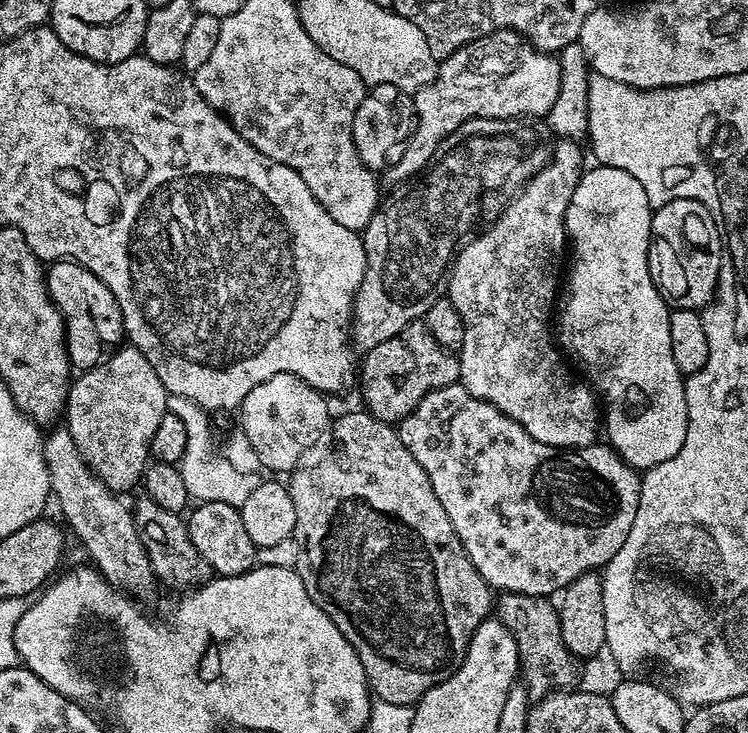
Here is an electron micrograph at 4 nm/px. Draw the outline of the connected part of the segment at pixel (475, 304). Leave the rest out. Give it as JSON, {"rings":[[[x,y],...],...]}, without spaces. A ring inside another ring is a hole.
{"rings":[[[560,138],[556,142],[548,163],[505,204],[504,211],[489,223],[493,224],[477,240],[470,241],[465,248],[463,245],[455,253],[446,276],[446,298],[454,302],[454,310],[462,314],[464,327],[464,341],[458,350],[459,383],[474,394],[474,398],[490,402],[502,410],[502,414],[521,424],[530,438],[563,450],[585,448],[597,439],[598,400],[593,389],[583,379],[576,380],[575,374],[564,365],[565,357],[554,339],[553,329],[552,332],[548,329],[548,319],[554,316],[552,303],[558,300],[556,283],[562,280],[560,259],[564,256],[564,244],[566,248],[566,210],[585,167],[580,144],[575,139]]]}

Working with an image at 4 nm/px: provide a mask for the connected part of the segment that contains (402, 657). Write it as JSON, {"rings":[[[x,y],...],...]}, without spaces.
{"rings":[[[367,410],[348,412],[345,416],[335,417],[330,428],[330,440],[337,444],[332,457],[316,464],[313,468],[300,466],[291,473],[286,487],[294,498],[294,514],[296,515],[295,539],[300,541],[300,562],[298,571],[306,586],[306,594],[322,609],[342,630],[342,634],[354,646],[358,658],[364,667],[371,695],[377,700],[394,702],[395,704],[415,705],[436,684],[441,684],[451,672],[464,660],[470,638],[474,630],[483,620],[489,619],[494,608],[494,592],[489,588],[482,574],[474,570],[458,534],[454,534],[454,526],[450,526],[450,518],[446,518],[446,510],[442,510],[442,502],[438,502],[438,494],[434,494],[434,486],[430,486],[430,478],[422,466],[410,454],[410,450],[402,442],[399,431],[393,425],[387,424],[370,415]]]}

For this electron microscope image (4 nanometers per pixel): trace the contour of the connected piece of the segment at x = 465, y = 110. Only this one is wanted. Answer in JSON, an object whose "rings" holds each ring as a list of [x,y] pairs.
{"rings":[[[512,30],[484,36],[462,46],[447,59],[439,61],[434,82],[415,92],[417,128],[413,130],[404,153],[395,157],[396,165],[383,173],[383,183],[395,186],[423,173],[433,163],[437,155],[436,147],[451,132],[458,131],[467,120],[512,120],[515,116],[547,117],[558,96],[559,84],[559,59],[532,47],[531,43],[525,42]]]}

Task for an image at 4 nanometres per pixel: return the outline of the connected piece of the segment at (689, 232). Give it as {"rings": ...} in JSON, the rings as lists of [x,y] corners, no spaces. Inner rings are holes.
{"rings":[[[678,198],[653,211],[652,237],[648,240],[650,278],[669,306],[697,310],[707,308],[716,294],[720,261],[718,226],[705,204],[690,198]]]}

